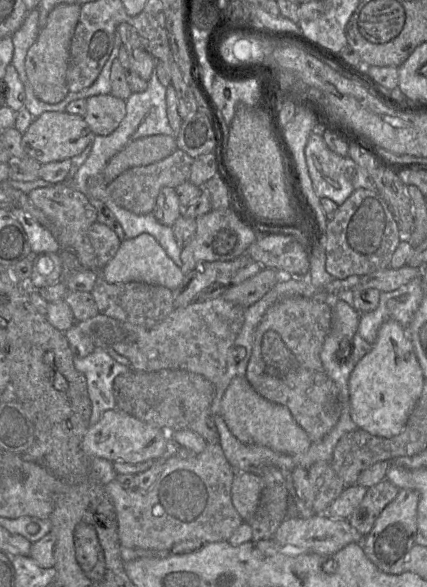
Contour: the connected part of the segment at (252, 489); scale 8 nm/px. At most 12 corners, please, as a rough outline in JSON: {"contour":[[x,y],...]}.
{"contour":[[254,472],[236,473],[231,498],[243,522],[257,510],[263,487]]}

